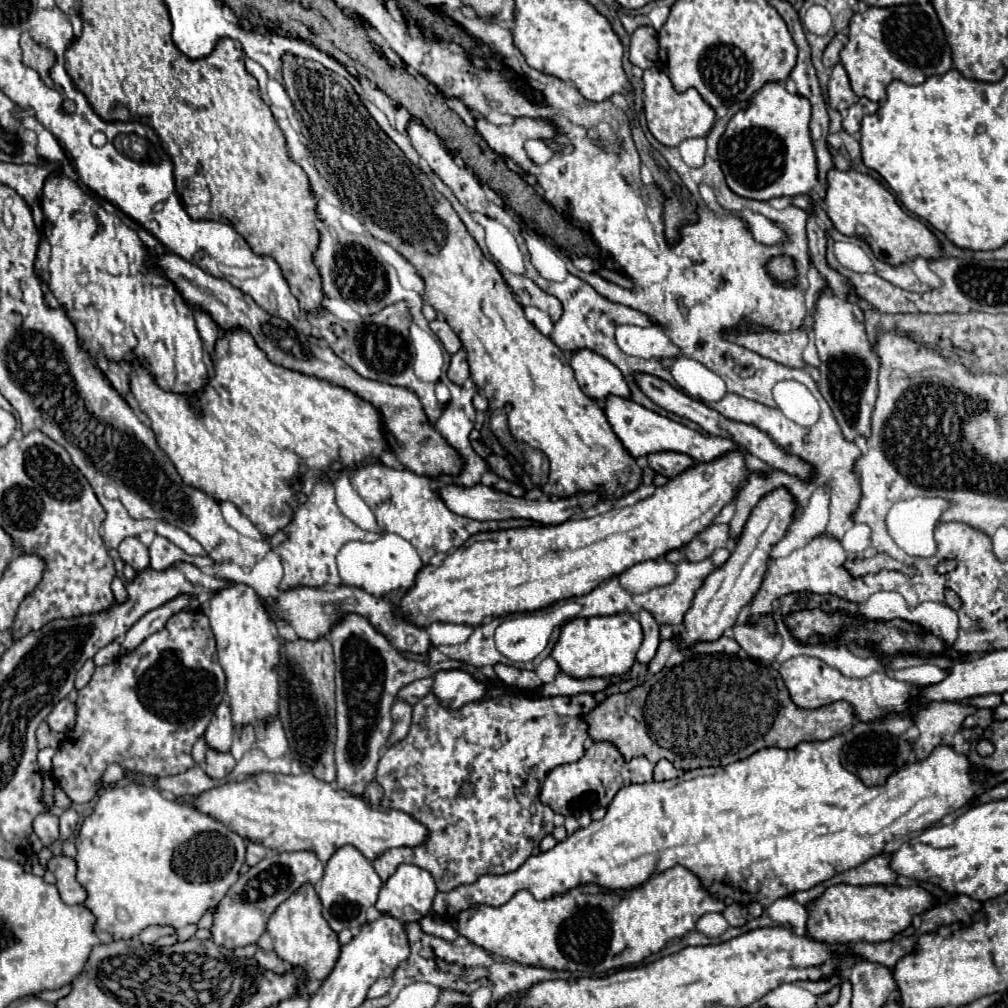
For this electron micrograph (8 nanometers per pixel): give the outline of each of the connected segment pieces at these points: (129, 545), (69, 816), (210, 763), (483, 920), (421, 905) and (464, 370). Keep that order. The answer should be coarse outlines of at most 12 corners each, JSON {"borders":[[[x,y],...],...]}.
{"borders":[[[125,538],[119,556],[137,572],[149,566],[147,548],[139,538]],[[73,808],[59,818],[61,842],[65,842],[77,828],[79,814]],[[207,750],[205,772],[211,778],[225,778],[235,768],[229,752]],[[673,866],[635,890],[521,890],[453,928],[519,964],[603,976],[725,904]],[[401,864],[375,908],[401,922],[431,912],[433,876]],[[463,350],[451,356],[447,376],[459,386],[469,378]]]}

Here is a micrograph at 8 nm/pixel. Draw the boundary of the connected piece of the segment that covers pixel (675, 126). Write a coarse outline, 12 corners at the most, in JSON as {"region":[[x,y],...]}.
{"region":[[645,70],[645,116],[665,146],[707,136],[715,110],[695,88]]}

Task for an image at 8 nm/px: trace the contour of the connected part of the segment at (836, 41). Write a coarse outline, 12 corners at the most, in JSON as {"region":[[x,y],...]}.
{"region":[[837,32],[823,52],[823,64],[839,64],[839,52],[847,44],[847,34]]}

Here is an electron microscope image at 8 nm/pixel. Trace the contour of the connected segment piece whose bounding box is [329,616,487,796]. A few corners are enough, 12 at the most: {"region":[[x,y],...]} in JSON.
{"region":[[363,616],[329,632],[335,650],[335,788],[361,796],[393,732],[391,706],[429,668]]}

